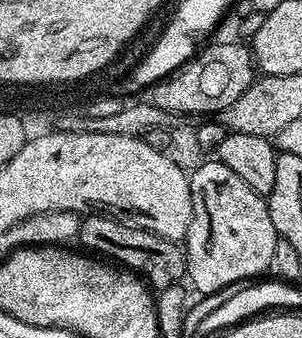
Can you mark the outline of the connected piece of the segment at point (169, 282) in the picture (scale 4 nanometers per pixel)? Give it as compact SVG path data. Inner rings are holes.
M96 212L93 218L85 217L80 223L80 236L78 239L79 245L85 251L95 252L97 255L103 256L105 259L111 260L113 263L120 264L124 256L127 260L125 262L129 267L136 268L136 265L139 268L136 268L139 277L143 278L145 282L148 283L149 287L153 291L159 292L170 288L171 286L177 285L181 281L180 278L183 277L183 265L180 263L178 265L178 256L176 253L172 252L175 250L175 243L172 243L170 240L156 236L155 230L151 228L145 228L145 230L139 230L136 226L127 226L124 222L119 222L116 218L107 218L107 213ZM128 238L136 238L138 240L144 240L150 244L154 243L152 248L154 252L149 253L144 250L142 252L132 252L130 250L126 251L125 254L122 252L122 240ZM92 250L97 250L92 251ZM113 258L113 259L112 259Z

